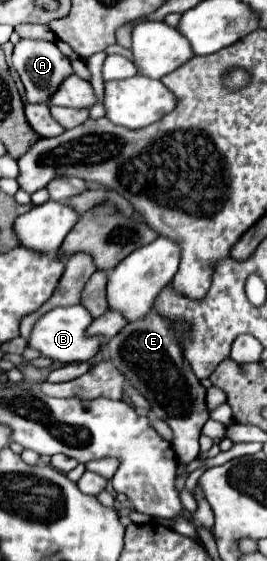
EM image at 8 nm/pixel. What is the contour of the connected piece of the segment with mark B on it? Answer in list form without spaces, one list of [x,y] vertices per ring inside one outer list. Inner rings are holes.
[[[81,305],[53,309],[53,311],[45,313],[41,319],[37,319],[37,323],[33,325],[33,331],[27,339],[27,347],[39,351],[43,357],[49,357],[49,359],[61,361],[61,363],[87,361],[99,351],[99,343],[101,343],[101,337],[87,337],[85,335],[85,329],[89,327],[91,321],[93,321],[93,317]]]

